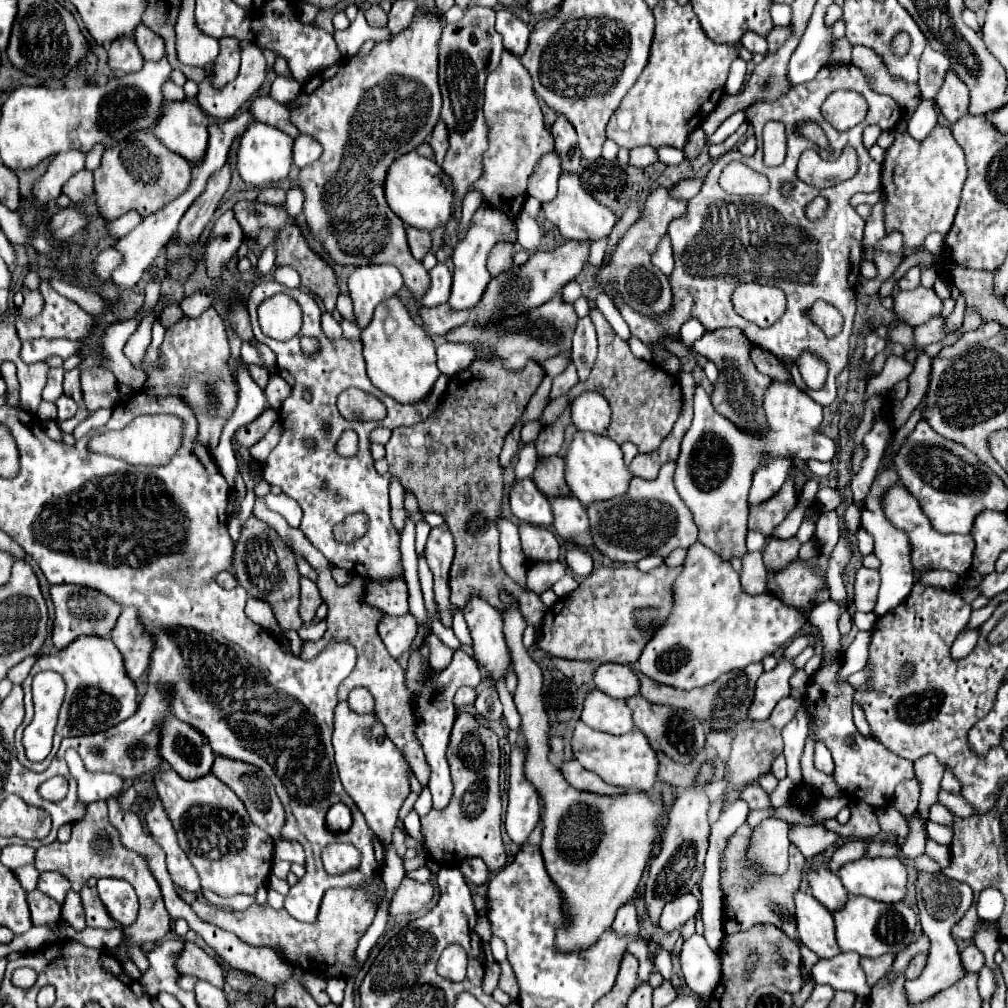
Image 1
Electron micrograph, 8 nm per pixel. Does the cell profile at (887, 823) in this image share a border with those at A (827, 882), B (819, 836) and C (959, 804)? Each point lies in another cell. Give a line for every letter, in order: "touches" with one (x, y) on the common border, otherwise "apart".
A: apart
B: apart
C: apart

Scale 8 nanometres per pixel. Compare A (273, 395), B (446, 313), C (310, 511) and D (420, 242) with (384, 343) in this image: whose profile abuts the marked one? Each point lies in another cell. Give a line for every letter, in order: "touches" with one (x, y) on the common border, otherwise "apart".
A: apart
B: touches (427, 332)
C: touches (386, 393)
D: apart

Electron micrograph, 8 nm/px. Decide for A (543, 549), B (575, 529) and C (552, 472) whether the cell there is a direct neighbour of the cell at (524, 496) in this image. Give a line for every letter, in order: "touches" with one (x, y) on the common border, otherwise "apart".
A: touches (537, 525)
B: touches (552, 512)
C: touches (539, 488)

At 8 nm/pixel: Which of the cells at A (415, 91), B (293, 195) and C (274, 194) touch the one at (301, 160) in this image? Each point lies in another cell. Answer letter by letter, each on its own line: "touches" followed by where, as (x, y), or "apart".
A: touches (319, 143)
B: apart
C: apart

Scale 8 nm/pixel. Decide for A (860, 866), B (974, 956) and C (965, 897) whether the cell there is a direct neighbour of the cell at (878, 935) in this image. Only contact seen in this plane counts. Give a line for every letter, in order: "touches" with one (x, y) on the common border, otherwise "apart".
A: touches (875, 899)
B: apart
C: touches (918, 922)

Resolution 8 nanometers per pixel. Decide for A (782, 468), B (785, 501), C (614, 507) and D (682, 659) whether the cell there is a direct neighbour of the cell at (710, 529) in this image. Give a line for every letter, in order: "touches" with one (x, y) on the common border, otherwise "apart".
A: touches (751, 481)
B: touches (746, 517)
C: touches (685, 503)
D: touches (712, 551)

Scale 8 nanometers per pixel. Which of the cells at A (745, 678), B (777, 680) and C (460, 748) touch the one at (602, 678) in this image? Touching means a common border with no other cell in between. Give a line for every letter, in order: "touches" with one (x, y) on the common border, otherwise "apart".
A: touches (639, 681)
B: apart
C: apart

